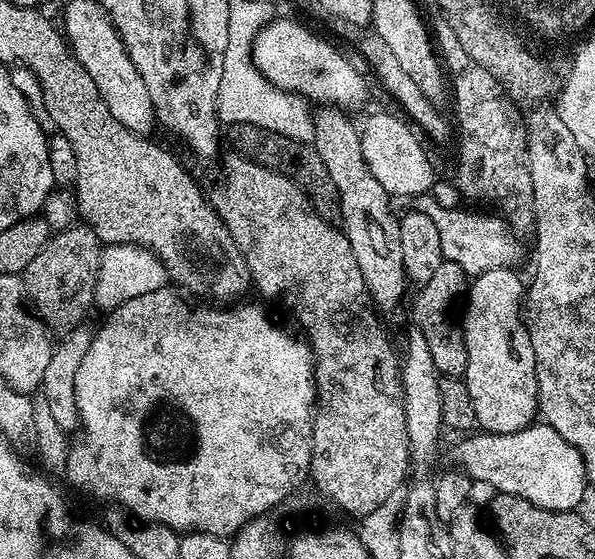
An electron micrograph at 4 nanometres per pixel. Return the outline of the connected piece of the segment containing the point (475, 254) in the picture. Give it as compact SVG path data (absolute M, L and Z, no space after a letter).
M419 195L413 198L412 205L417 212L428 215L428 219L436 223L445 260L455 261L467 275L477 275L489 269L514 269L517 266L517 261L522 257L519 238L501 216L489 217L486 213L469 213L466 209L445 209L432 198L430 195Z

